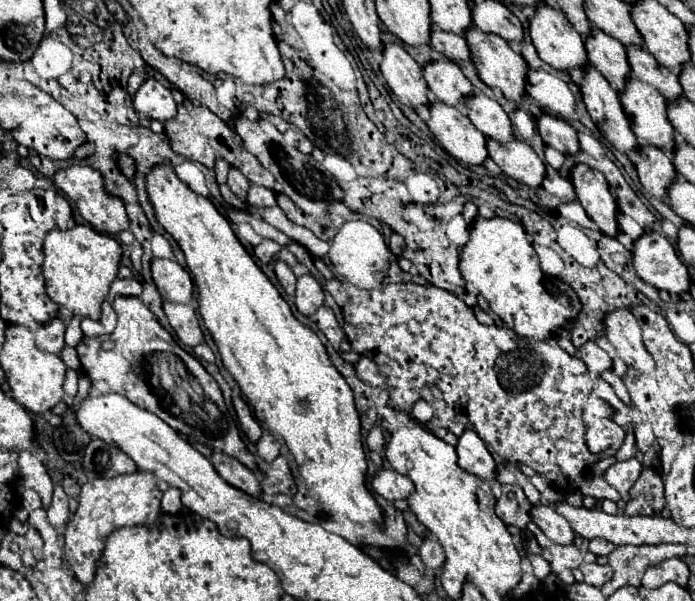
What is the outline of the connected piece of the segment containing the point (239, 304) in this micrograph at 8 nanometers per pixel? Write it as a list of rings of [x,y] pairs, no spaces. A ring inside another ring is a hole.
[[[154,166],[146,174],[146,192],[160,226],[176,240],[184,254],[184,262],[198,288],[198,310],[204,326],[212,332],[226,370],[240,384],[256,419],[263,422],[270,432],[284,438],[300,466],[306,486],[318,494],[320,502],[332,516],[346,516],[360,524],[378,522],[382,512],[366,487],[366,454],[354,394],[344,376],[336,370],[316,332],[294,316],[278,288],[240,244],[228,218],[224,218],[206,196],[190,190],[168,166]]]

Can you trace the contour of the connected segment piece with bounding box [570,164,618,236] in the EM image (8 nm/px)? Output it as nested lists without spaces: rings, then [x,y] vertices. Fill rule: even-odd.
[[[576,164],[570,172],[570,180],[576,190],[576,200],[584,206],[588,216],[598,224],[604,234],[614,236],[618,210],[602,172],[586,168],[586,164]]]

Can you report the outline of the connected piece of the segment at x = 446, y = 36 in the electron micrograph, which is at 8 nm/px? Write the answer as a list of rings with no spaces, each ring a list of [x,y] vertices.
[[[434,24],[430,26],[430,46],[450,60],[468,58],[468,44],[464,36],[456,32],[442,32],[440,28],[434,28]]]

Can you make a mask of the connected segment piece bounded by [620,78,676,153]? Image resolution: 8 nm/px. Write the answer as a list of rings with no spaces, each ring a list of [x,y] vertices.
[[[630,78],[620,92],[620,102],[632,132],[642,142],[674,152],[674,128],[666,118],[666,96],[662,92],[642,84],[638,78]]]

